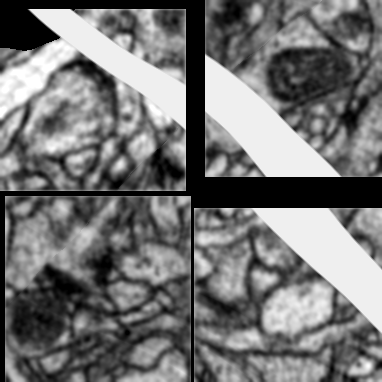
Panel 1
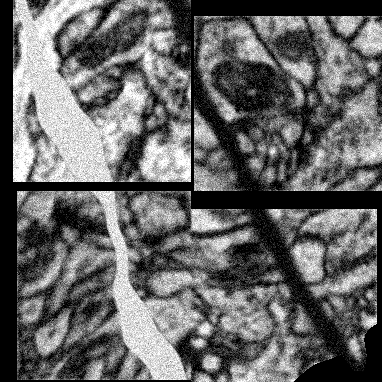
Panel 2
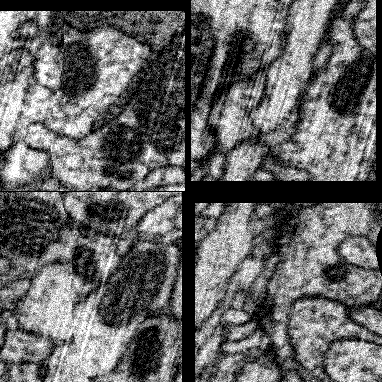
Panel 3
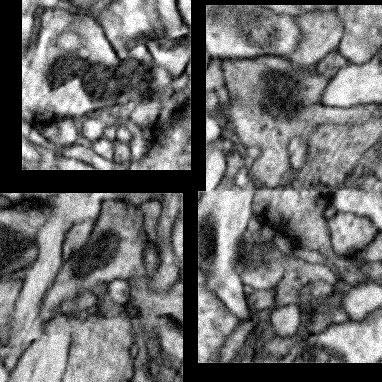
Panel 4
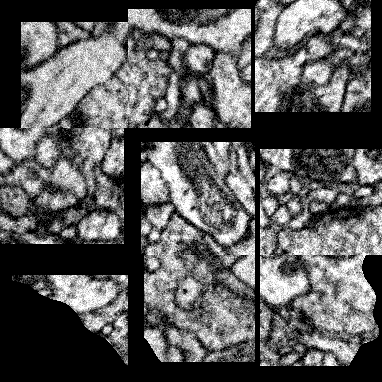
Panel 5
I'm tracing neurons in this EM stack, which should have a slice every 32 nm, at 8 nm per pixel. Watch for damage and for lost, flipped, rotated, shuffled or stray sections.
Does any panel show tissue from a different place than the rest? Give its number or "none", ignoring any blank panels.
3

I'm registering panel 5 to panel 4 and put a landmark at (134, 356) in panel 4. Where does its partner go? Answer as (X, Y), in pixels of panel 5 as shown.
(157, 109)

